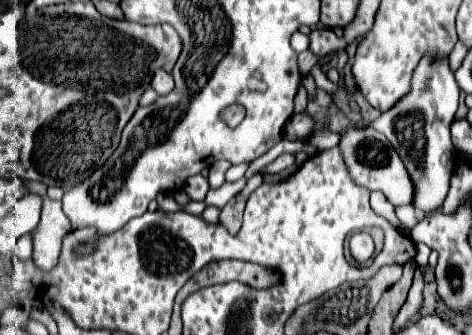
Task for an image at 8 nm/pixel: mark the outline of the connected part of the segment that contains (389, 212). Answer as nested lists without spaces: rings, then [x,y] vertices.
[[[371,192],[371,208],[379,214],[379,216],[383,216],[383,218],[387,218],[387,220],[398,230],[401,230],[403,234],[407,237],[411,238],[411,230],[405,227],[397,218],[395,214],[395,206],[391,206],[389,202],[387,202],[387,198],[381,194],[381,192]]]

